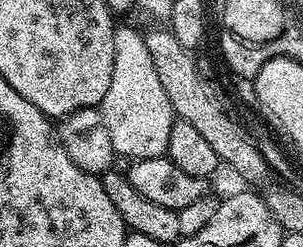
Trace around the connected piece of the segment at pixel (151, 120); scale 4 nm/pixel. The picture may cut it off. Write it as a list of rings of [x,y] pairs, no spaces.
[[[125,26],[115,33],[115,68],[111,72],[111,88],[107,88],[107,96],[103,96],[100,107],[101,118],[107,122],[107,132],[111,135],[111,144],[116,155],[127,156],[126,159],[162,157],[169,148],[170,132],[175,121],[175,113],[152,63],[144,33],[139,29],[132,30]]]

